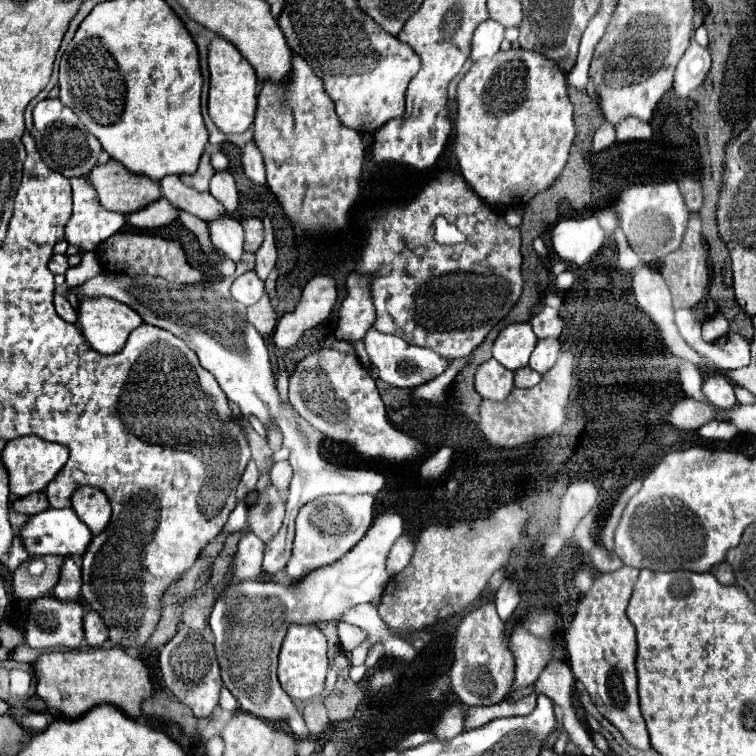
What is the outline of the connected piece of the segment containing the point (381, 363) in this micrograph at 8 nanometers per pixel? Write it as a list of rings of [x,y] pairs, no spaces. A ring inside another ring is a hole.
[[[374,328],[368,330],[366,338],[366,352],[368,358],[372,362],[372,366],[378,370],[380,380],[384,380],[390,386],[398,386],[398,388],[416,388],[420,384],[426,384],[430,380],[434,380],[438,374],[442,374],[448,368],[446,358],[438,356],[436,352],[428,350],[428,348],[420,348],[420,346],[412,346],[408,342],[404,342],[402,338],[394,336],[394,334],[382,334]]]

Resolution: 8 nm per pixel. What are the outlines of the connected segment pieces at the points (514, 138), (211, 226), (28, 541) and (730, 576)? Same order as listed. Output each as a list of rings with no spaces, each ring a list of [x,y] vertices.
[[[522,48],[496,52],[492,58],[482,58],[472,64],[458,84],[456,102],[454,154],[458,158],[460,172],[480,198],[490,204],[504,206],[526,204],[538,192],[548,190],[562,174],[568,152],[574,144],[574,109],[568,100],[566,74],[556,66],[556,62]]]
[[[222,216],[218,220],[208,222],[208,230],[210,230],[210,238],[212,244],[230,260],[234,260],[236,264],[242,262],[242,254],[244,254],[244,230],[242,224],[234,218]]]
[[[62,508],[62,510],[44,510],[28,520],[28,524],[20,530],[20,536],[24,540],[26,550],[30,556],[84,556],[88,550],[88,544],[92,542],[92,532],[84,522],[80,522],[78,514],[72,508]]]
[[[722,562],[722,564],[714,566],[714,568],[712,568],[712,574],[714,574],[716,580],[722,582],[722,584],[734,584],[734,572],[732,572],[732,568],[728,566],[728,562]]]

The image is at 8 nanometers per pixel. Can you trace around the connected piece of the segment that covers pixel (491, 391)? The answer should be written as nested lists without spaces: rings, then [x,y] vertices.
[[[490,358],[488,362],[478,366],[474,376],[474,388],[480,396],[488,400],[506,400],[506,396],[514,388],[514,372]]]

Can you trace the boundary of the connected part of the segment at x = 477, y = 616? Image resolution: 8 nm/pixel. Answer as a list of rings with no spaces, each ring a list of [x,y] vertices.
[[[488,602],[460,620],[454,638],[454,661],[448,672],[452,690],[466,706],[492,706],[508,698],[514,680],[514,656],[506,624],[498,618],[494,602]]]

